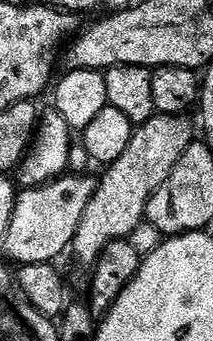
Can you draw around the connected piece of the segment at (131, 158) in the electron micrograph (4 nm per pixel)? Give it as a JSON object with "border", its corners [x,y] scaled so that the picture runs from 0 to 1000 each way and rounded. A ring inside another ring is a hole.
{"border":[[[723,334],[634,381],[601,437],[582,437],[549,472],[484,499],[498,504],[479,525],[469,513],[455,528],[441,575],[413,589],[413,613],[394,613],[394,636],[376,636],[376,672],[338,716],[338,748],[404,789],[437,786],[507,716],[606,701],[681,645],[714,566],[789,531],[789,507],[826,496],[826,472],[845,472],[845,460],[864,460],[873,440],[920,413],[911,372],[883,352],[873,337]]]}

